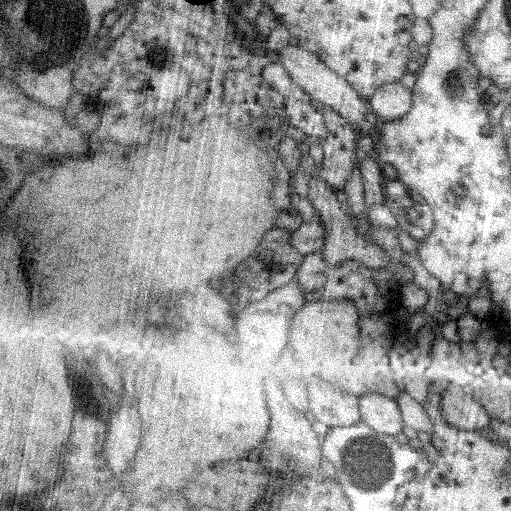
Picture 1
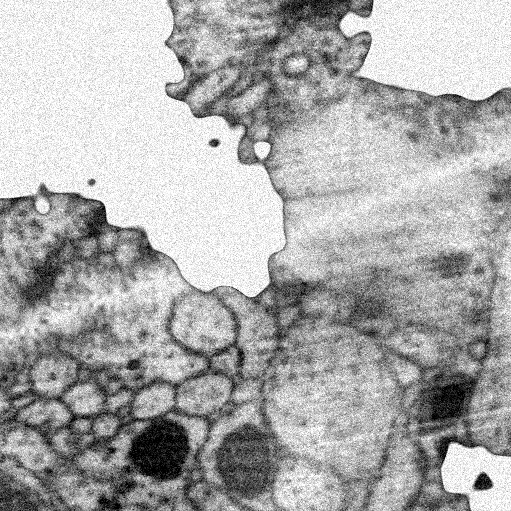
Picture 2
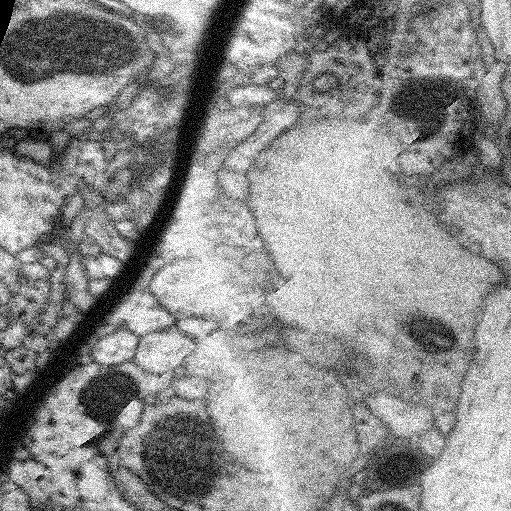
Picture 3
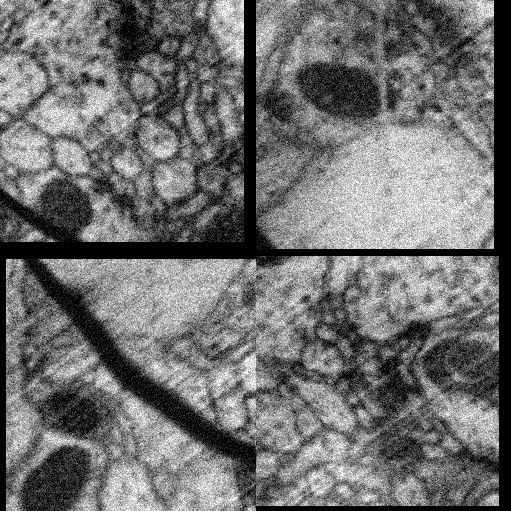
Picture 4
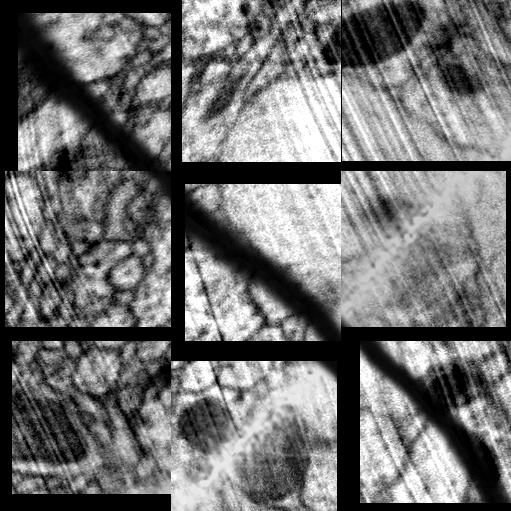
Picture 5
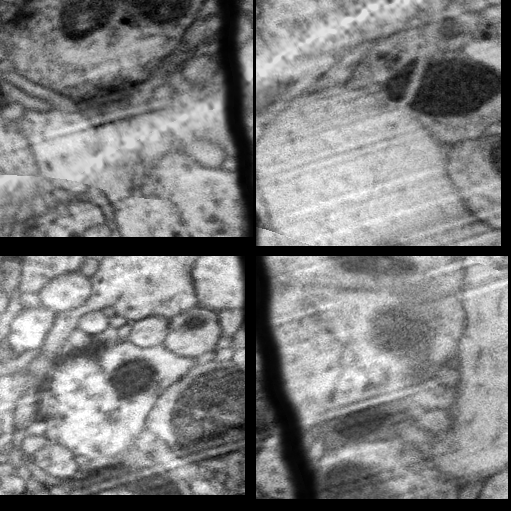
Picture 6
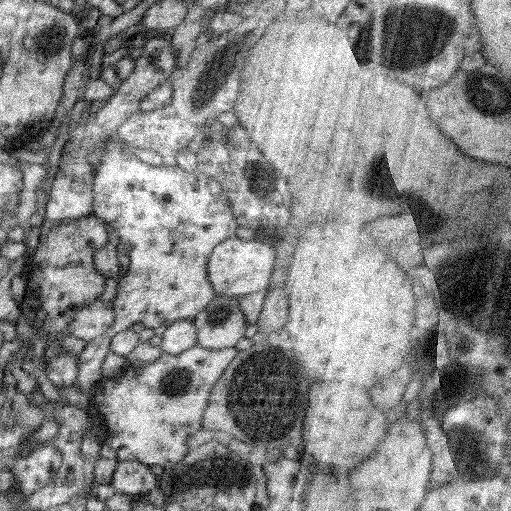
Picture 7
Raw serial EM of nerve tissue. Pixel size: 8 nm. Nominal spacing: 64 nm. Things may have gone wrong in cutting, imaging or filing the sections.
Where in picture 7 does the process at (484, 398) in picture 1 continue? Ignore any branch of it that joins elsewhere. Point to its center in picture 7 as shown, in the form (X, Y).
(89, 322)

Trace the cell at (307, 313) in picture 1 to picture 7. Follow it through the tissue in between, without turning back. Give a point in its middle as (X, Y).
(234, 267)

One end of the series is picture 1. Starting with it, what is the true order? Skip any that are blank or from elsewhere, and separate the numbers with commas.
1, 2, 3, 4, 5, 6, 7

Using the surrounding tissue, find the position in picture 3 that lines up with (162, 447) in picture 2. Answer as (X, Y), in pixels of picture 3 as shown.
(116, 395)

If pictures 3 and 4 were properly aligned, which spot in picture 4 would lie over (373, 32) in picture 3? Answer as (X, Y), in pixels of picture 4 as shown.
(404, 37)

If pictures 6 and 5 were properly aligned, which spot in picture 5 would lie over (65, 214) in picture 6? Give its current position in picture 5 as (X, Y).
(87, 262)

